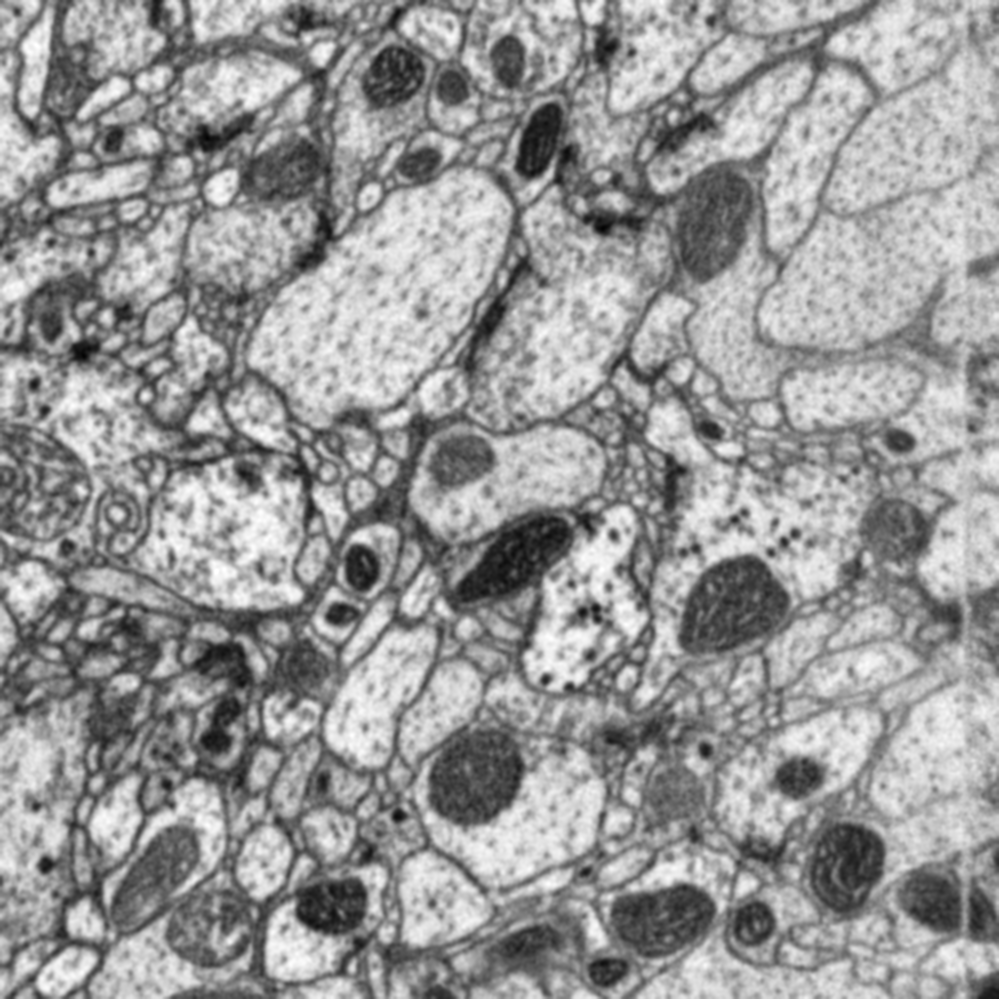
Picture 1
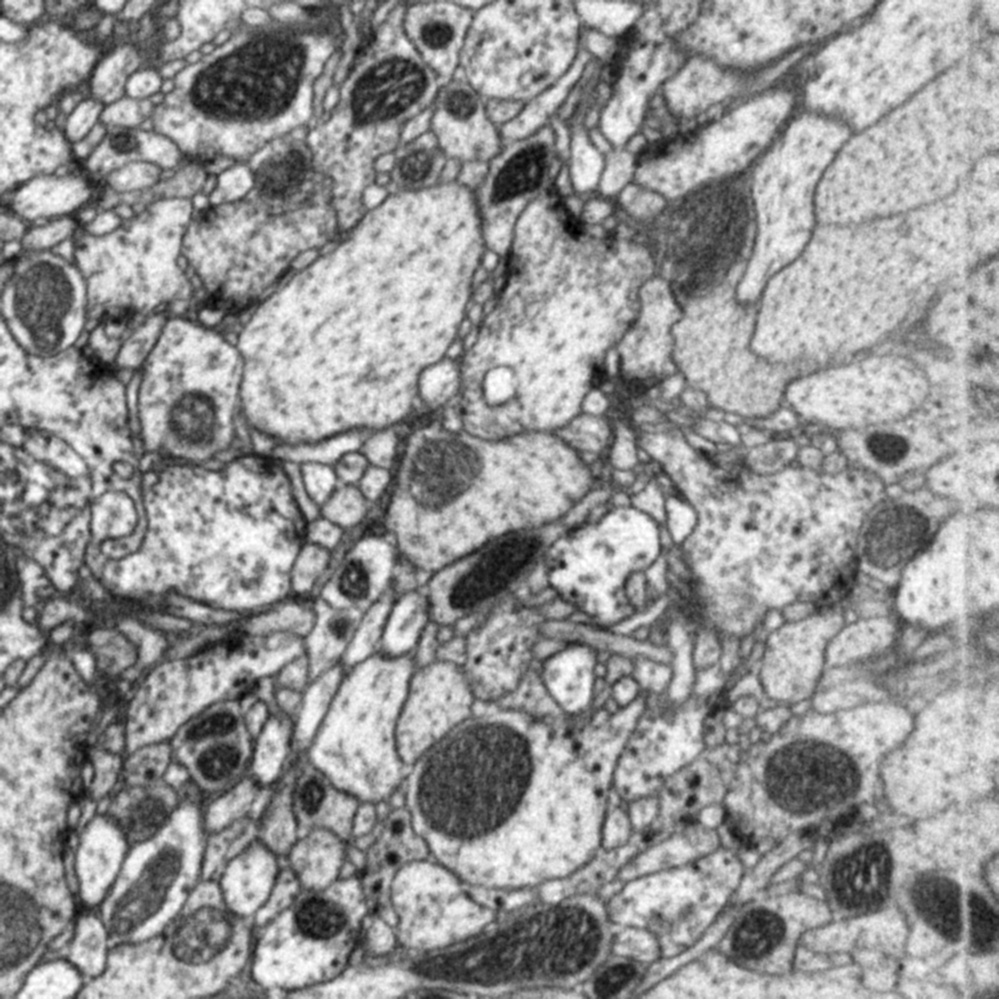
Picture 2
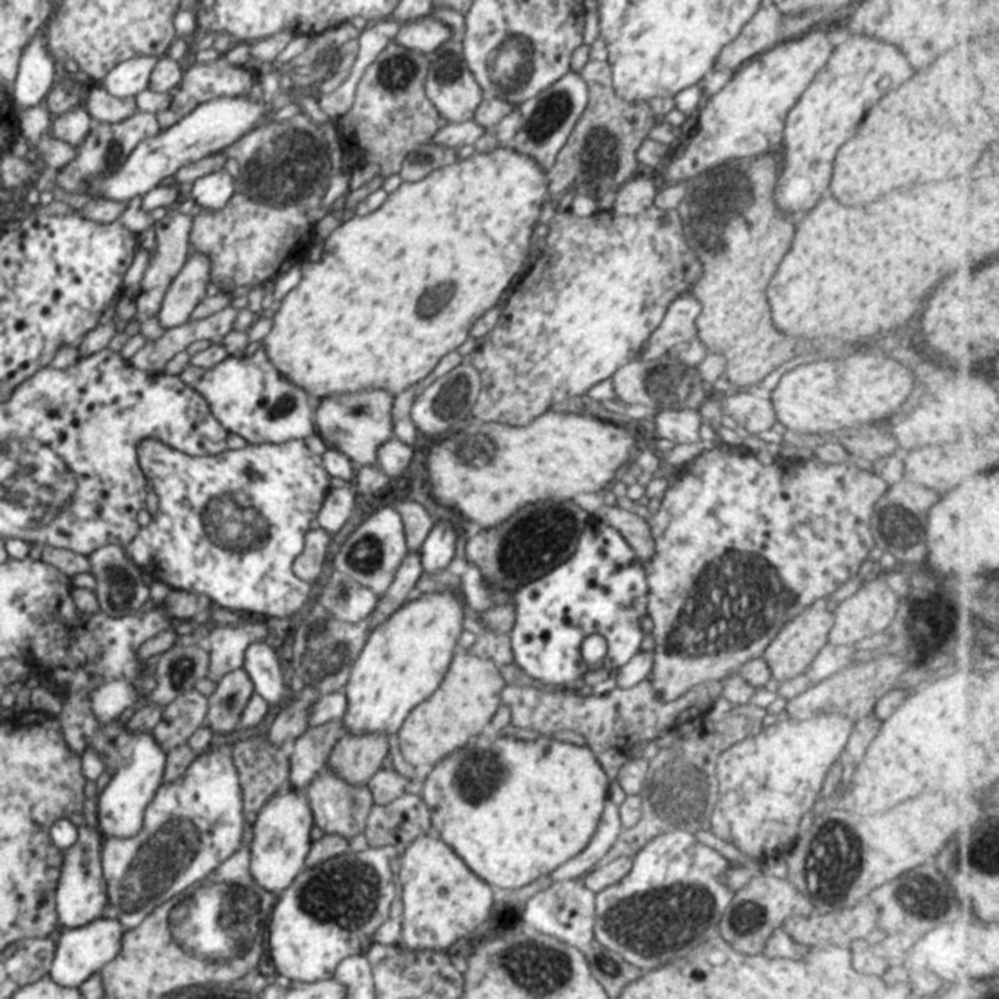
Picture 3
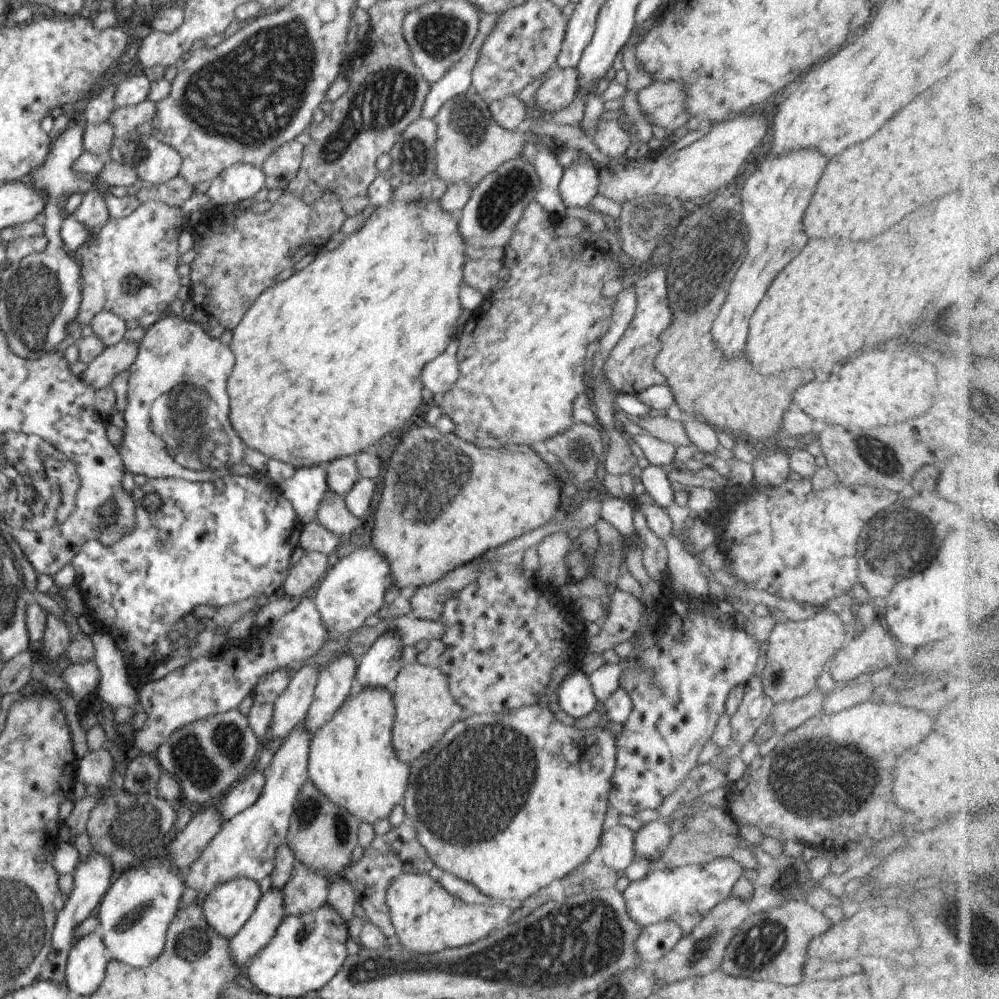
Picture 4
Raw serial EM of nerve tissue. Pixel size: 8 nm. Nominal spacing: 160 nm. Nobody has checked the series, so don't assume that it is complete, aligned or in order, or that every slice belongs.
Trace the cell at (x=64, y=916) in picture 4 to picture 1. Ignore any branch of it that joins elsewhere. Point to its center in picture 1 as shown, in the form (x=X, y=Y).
(x=118, y=815)

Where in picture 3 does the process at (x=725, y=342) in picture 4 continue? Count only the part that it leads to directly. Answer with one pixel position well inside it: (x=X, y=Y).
(x=864, y=71)

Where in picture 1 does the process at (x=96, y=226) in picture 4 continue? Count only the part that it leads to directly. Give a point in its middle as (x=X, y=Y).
(x=115, y=144)

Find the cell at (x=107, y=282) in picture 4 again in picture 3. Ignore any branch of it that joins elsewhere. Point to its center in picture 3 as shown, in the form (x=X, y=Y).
(x=172, y=232)

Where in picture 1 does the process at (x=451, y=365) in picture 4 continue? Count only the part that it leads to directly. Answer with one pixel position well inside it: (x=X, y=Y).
(x=441, y=394)

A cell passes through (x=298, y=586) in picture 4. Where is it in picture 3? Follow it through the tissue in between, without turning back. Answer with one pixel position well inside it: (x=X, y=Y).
(x=308, y=566)

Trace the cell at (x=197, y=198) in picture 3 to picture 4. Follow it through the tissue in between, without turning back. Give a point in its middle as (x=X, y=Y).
(x=238, y=184)

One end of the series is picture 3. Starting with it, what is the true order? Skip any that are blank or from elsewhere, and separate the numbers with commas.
3, 1, 2, 4

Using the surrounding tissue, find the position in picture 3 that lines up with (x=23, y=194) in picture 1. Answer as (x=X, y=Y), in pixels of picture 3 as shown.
(x=23, y=194)

